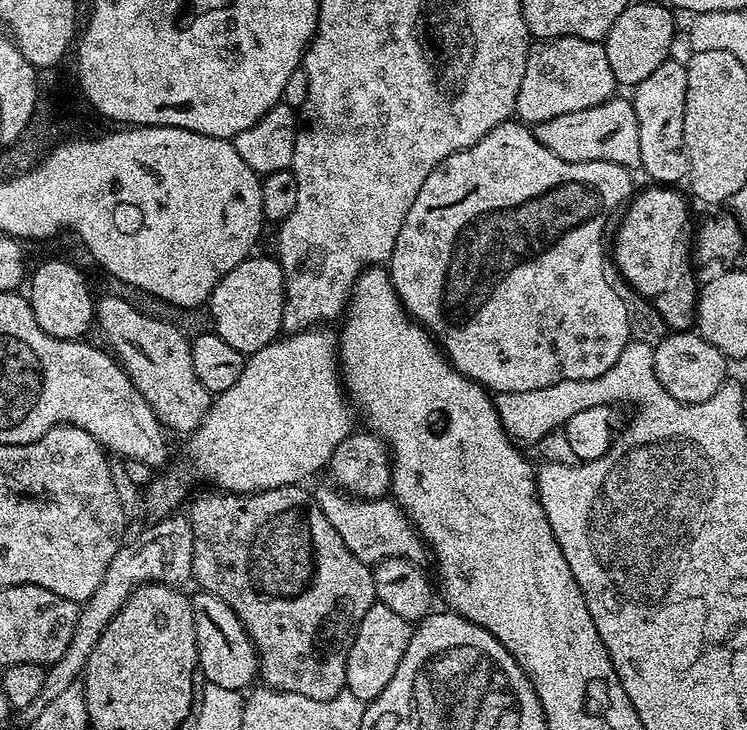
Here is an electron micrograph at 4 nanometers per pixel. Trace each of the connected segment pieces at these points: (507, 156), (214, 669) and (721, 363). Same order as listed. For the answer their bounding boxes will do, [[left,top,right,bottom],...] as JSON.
[[386,119,633,393],[190,591,258,692],[654,330,730,404]]

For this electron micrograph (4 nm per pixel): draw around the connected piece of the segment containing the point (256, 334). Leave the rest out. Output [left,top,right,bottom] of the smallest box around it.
[206,254,284,354]

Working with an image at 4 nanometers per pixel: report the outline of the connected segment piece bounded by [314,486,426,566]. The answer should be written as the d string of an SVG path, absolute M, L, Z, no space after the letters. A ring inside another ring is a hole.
M335 487L315 489L316 505L330 518L330 526L338 530L338 534L352 553L364 564L374 566L379 560L405 556L411 560L423 561L426 544L420 539L415 524L409 520L404 509L395 499L361 500L347 495Z

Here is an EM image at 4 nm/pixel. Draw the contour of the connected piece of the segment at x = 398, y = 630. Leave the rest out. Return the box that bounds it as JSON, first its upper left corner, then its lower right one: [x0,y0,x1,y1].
[346,602,412,702]

